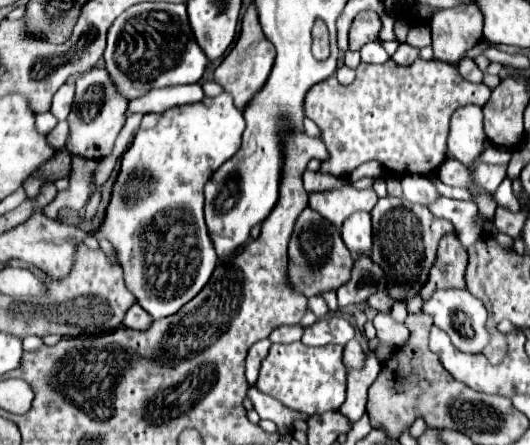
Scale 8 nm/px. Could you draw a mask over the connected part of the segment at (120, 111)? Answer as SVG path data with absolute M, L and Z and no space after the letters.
M93 68L77 78L77 94L75 104L69 114L69 138L67 138L67 150L73 154L81 154L87 158L101 158L113 154L113 144L125 126L129 100L123 98L111 82L111 76L105 68Z

